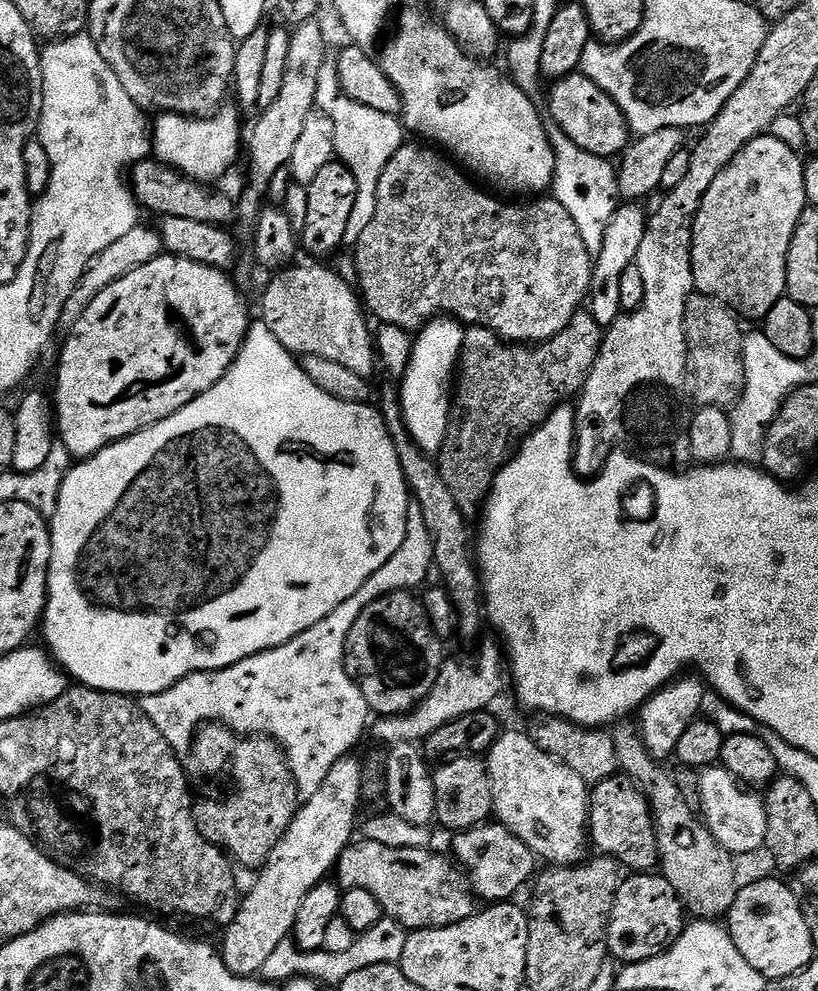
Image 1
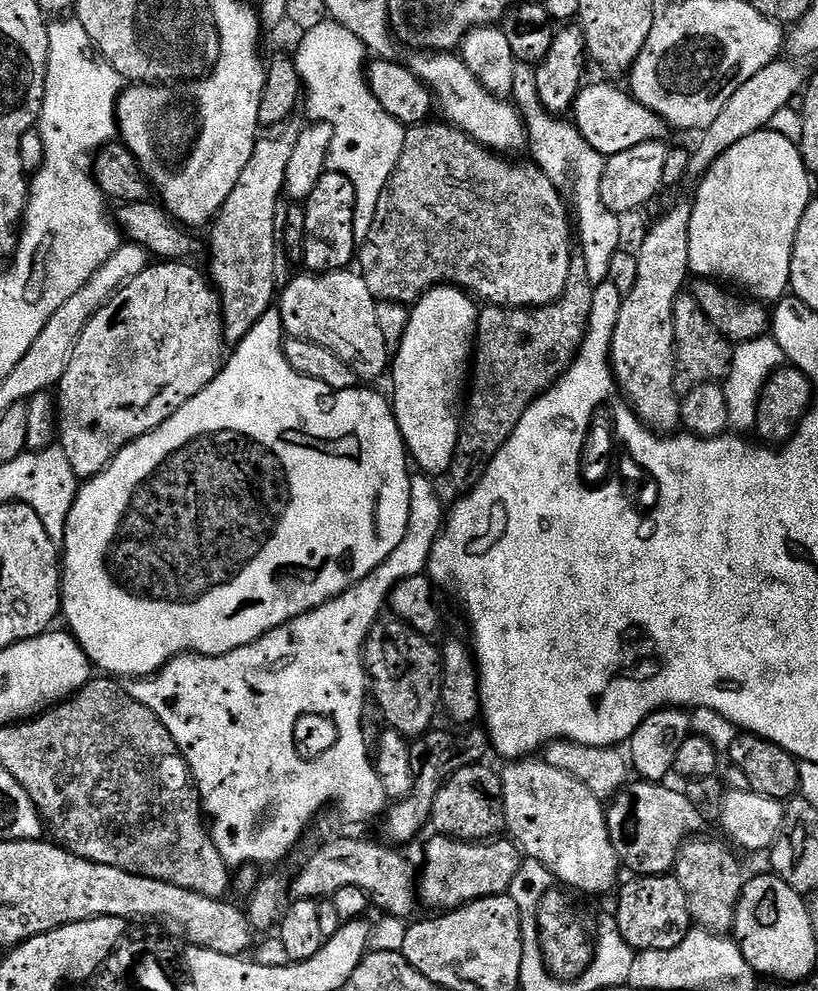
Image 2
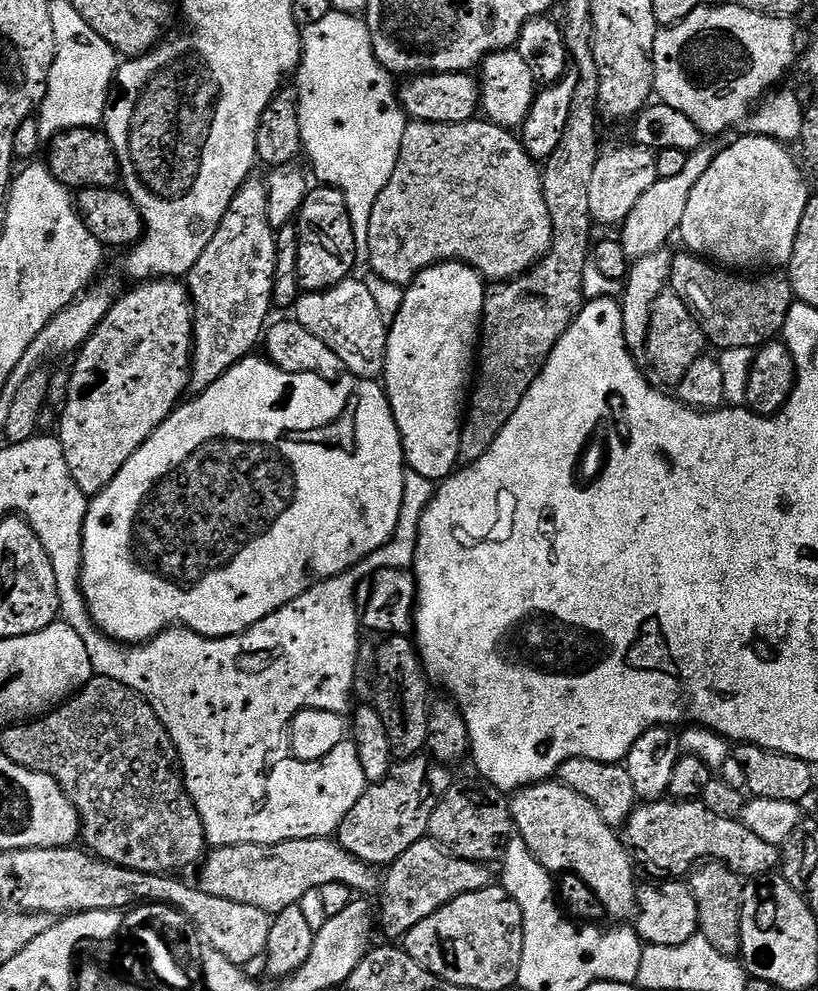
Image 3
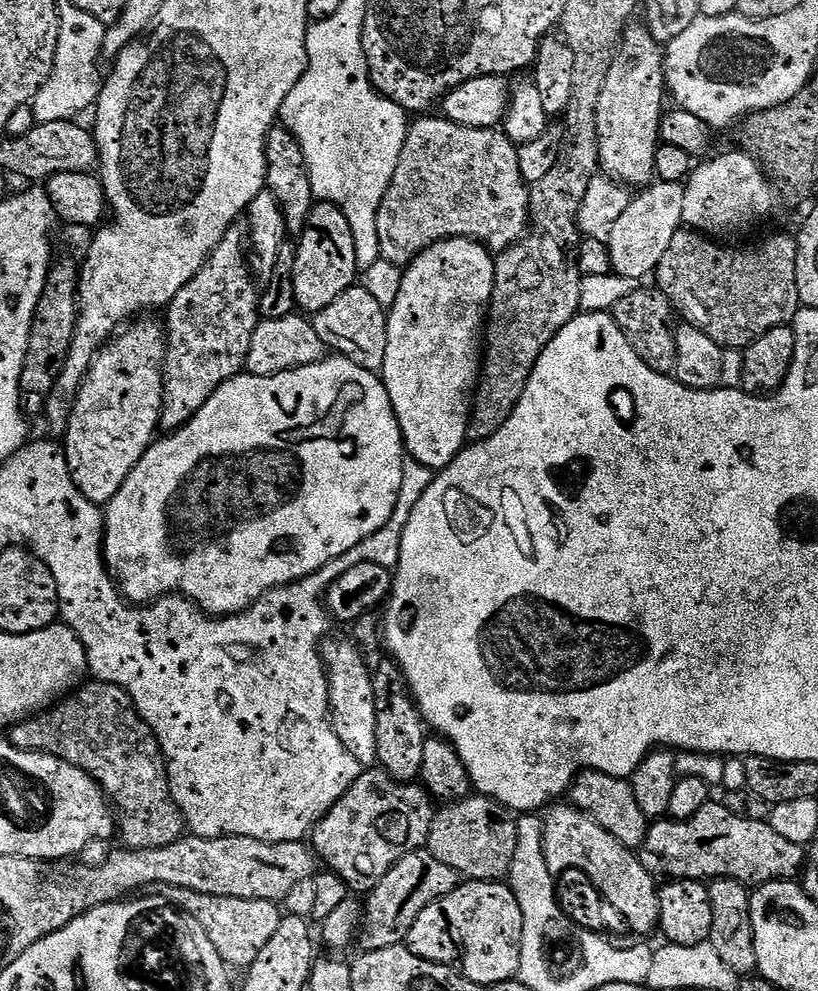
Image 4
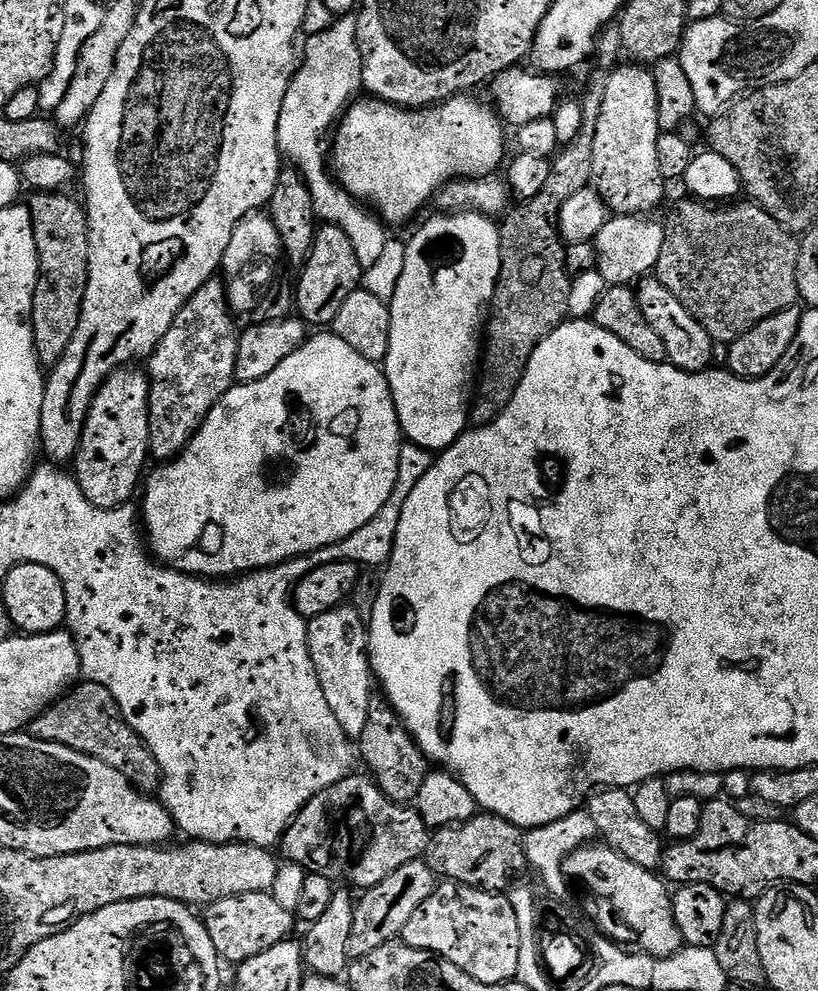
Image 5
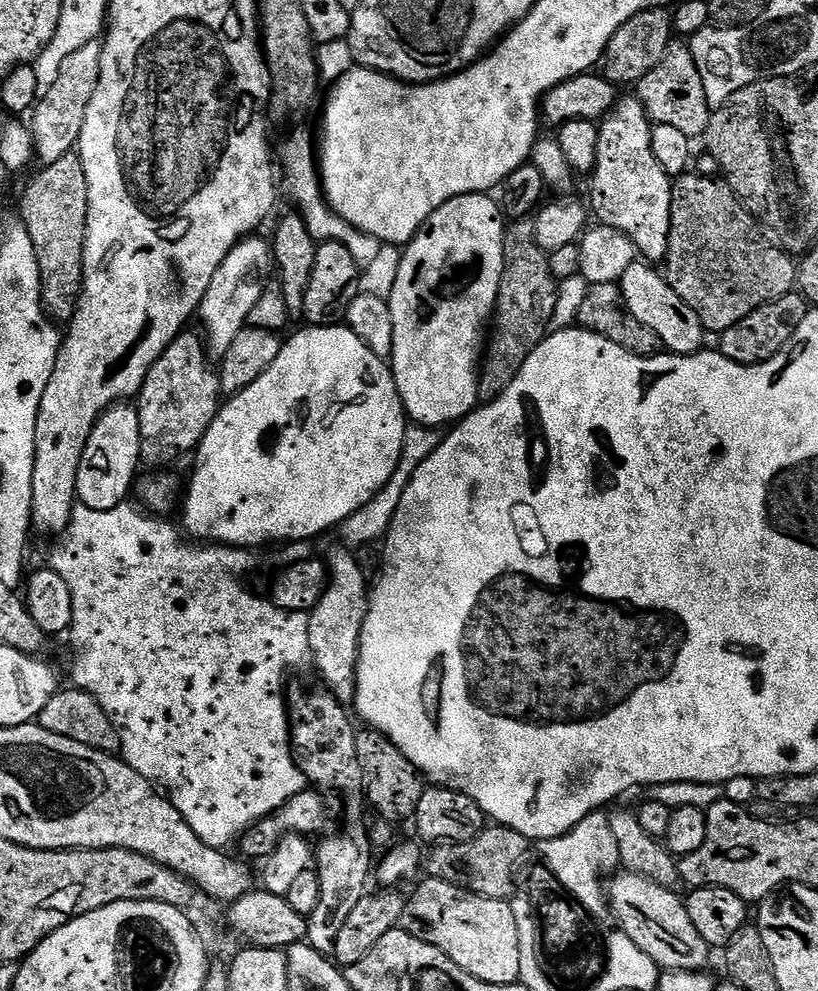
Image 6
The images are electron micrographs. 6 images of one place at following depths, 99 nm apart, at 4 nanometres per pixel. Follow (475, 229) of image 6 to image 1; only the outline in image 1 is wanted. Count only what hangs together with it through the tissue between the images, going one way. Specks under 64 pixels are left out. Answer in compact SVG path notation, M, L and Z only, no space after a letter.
M433 318L420 329L412 345L412 361L408 369L402 374L404 385L399 385L398 395L400 409L404 412L405 424L412 440L423 452L438 454L443 450L448 437L448 427L452 424L452 410L454 407L454 381L458 376L460 351L464 345L466 328L461 321L455 318Z

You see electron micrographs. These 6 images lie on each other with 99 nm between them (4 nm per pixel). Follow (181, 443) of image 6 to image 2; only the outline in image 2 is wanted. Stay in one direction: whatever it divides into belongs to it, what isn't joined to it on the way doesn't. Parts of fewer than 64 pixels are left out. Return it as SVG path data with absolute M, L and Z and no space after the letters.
M285 122L279 126L273 127L271 130L265 131L259 137L254 146L254 154L250 158L250 162L246 162L246 170L242 170L242 175L238 178L238 182L234 182L234 190L230 190L230 198L226 198L226 202L222 202L220 211L216 213L211 225L212 231L212 257L208 260L207 275L212 281L212 287L216 289L220 295L220 310L224 318L224 338L229 345L235 346L242 342L242 338L246 338L246 334L250 334L250 330L254 330L254 322L258 322L258 318L262 318L262 314L266 314L273 307L274 301L278 296L278 284L276 288L276 248L278 252L278 224L276 228L276 211L280 208L280 196L285 195L284 183L286 182L286 165L290 163L290 157L294 146L298 143L298 134L300 128L291 123Z

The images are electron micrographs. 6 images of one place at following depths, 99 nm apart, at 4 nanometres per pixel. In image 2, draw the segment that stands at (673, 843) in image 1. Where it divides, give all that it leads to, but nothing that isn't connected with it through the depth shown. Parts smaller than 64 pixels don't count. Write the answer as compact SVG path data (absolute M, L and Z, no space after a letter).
M689 838L680 848L680 853L676 859L674 875L677 882L686 893L686 906L692 915L693 925L699 926L707 932L712 932L716 936L727 937L736 926L736 907L740 901L740 894L744 890L746 875L744 868L740 865L740 860L724 844L719 844L716 840L700 840L704 838Z

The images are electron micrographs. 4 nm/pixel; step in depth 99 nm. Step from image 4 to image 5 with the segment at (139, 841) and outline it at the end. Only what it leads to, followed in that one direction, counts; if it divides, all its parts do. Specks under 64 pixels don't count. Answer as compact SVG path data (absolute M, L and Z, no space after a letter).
M77 683L41 716L32 720L30 734L39 740L70 746L70 750L78 750L106 762L106 766L118 770L129 784L145 794L155 793L162 783L160 767L154 754L144 745L139 734L124 721L118 702L114 702L106 686Z

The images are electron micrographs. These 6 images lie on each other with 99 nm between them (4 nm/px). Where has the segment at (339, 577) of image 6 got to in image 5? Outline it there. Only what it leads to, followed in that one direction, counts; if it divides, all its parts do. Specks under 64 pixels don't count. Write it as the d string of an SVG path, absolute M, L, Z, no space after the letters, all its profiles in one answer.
M348 602L318 614L318 618L308 621L308 649L322 694L326 694L330 714L338 718L338 726L342 726L346 735L359 738L366 726L374 695L374 673L372 659L368 656L368 624L365 616Z

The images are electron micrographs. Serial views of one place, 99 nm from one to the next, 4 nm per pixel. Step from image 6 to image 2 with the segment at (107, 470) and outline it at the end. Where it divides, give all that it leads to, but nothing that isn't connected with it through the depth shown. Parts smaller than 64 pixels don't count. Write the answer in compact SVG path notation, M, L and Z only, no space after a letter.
M156 262L138 278L131 280L125 288L119 288L111 298L86 322L86 330L78 338L74 346L74 354L70 358L70 366L66 366L66 374L58 385L58 447L66 454L70 461L70 470L74 470L77 481L91 480L103 468L111 464L112 459L118 455L127 444L133 444L138 438L150 434L166 418L173 416L190 398L194 398L204 387L211 382L222 367L225 359L226 341L224 338L224 318L220 310L220 295L212 287L212 281L203 271L191 268L188 262Z

